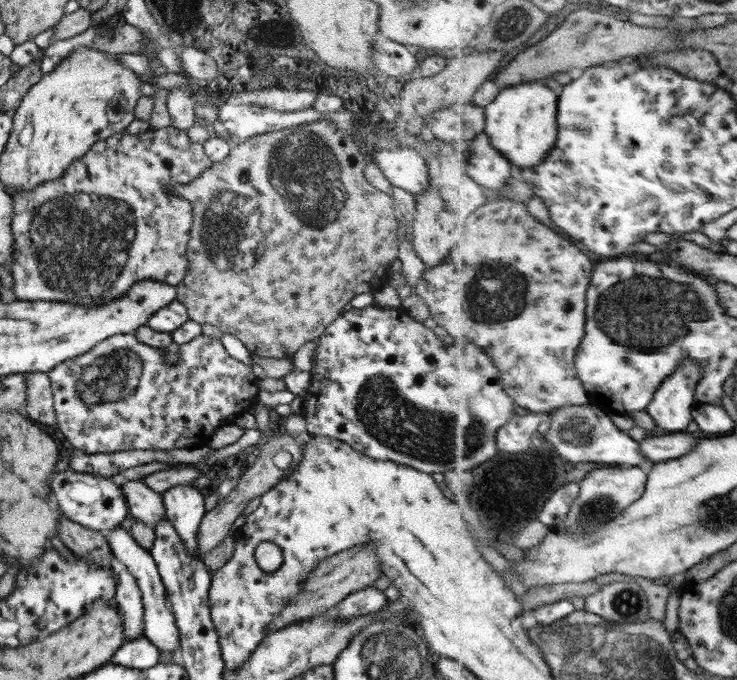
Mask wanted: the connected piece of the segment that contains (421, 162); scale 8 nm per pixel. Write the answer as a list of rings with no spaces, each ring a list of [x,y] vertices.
[[[382,148],[371,160],[383,170],[392,187],[406,190],[415,195],[428,191],[429,168],[420,152],[408,148]]]

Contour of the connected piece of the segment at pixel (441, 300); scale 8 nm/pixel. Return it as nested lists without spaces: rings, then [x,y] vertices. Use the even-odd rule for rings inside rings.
[[[492,199],[477,210],[471,222],[468,239],[464,241],[460,238],[452,247],[448,258],[445,258],[442,264],[434,268],[427,268],[417,280],[415,286],[416,293],[428,305],[432,320],[434,320],[438,331],[446,340],[466,340],[484,347],[487,353],[494,358],[496,366],[499,367],[508,394],[515,399],[517,405],[527,409],[528,412],[544,414],[555,412],[564,406],[587,405],[590,396],[584,382],[580,380],[576,359],[579,346],[583,344],[584,337],[587,336],[588,293],[595,273],[592,254],[585,247],[572,244],[570,240],[566,240],[566,236],[552,230],[550,226],[543,224],[536,216],[532,216],[526,210],[526,202],[512,199]]]

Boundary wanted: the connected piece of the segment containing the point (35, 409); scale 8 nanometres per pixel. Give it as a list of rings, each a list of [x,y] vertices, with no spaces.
[[[26,373],[26,406],[24,414],[37,424],[55,426],[56,412],[53,406],[52,384],[47,373]]]

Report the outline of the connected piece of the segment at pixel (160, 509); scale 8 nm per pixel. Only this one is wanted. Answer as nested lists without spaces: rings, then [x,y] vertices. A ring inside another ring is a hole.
[[[123,478],[115,480],[119,482],[126,497],[130,522],[142,521],[154,528],[162,519],[167,518],[161,493],[154,492],[141,480],[125,480]]]

